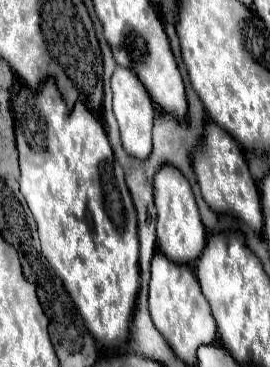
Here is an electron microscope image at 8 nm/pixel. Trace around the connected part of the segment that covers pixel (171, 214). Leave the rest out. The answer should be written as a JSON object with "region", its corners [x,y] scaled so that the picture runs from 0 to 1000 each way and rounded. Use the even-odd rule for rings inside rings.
{"region":[[[593,455],[570,482],[570,548],[585,569],[578,640],[593,689],[607,689],[630,711],[711,722],[763,668],[763,629],[741,602],[741,580],[696,488],[644,455]]]}

